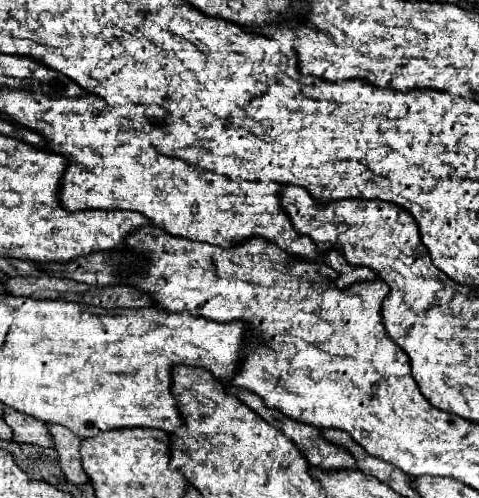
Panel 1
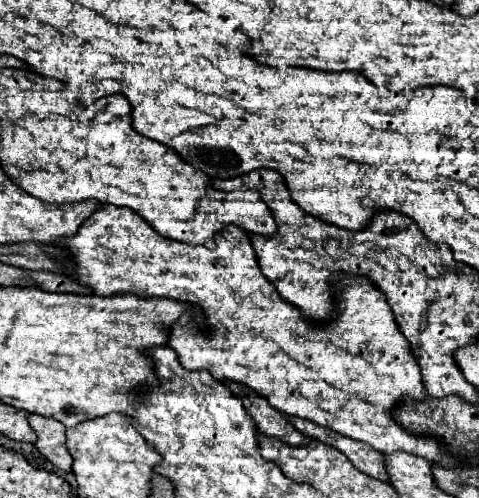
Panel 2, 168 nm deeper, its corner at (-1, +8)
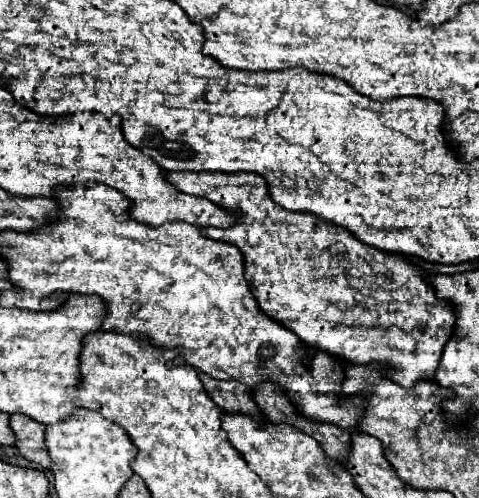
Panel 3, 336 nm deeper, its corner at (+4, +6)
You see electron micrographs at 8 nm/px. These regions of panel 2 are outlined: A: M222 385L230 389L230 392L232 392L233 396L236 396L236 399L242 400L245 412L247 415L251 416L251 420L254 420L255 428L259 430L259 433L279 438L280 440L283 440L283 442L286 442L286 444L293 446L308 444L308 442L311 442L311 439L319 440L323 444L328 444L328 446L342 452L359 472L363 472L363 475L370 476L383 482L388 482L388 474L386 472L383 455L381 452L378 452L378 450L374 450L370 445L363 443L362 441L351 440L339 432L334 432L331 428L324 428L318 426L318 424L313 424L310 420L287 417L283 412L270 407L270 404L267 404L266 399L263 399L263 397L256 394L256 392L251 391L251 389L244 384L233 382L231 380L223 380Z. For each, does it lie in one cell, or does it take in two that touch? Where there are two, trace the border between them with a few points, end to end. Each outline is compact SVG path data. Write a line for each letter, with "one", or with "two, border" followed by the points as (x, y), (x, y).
A: two, border (289, 417), (290, 422), (310, 439)

